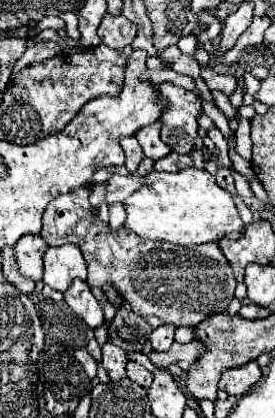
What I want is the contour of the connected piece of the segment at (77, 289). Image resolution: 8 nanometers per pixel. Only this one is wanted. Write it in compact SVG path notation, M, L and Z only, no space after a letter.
M72 280L70 288L64 292L66 304L72 308L72 312L86 322L90 328L98 328L104 324L104 314L98 304L98 300L92 296L90 286L82 280Z

